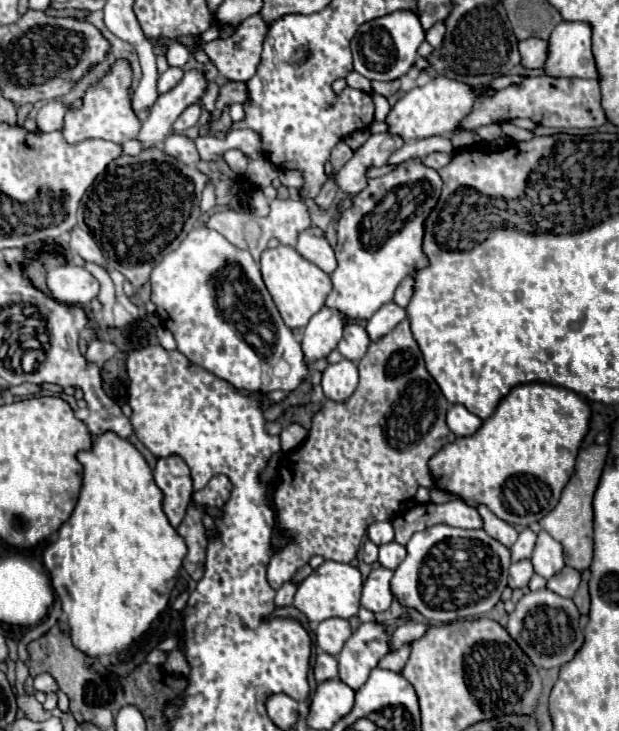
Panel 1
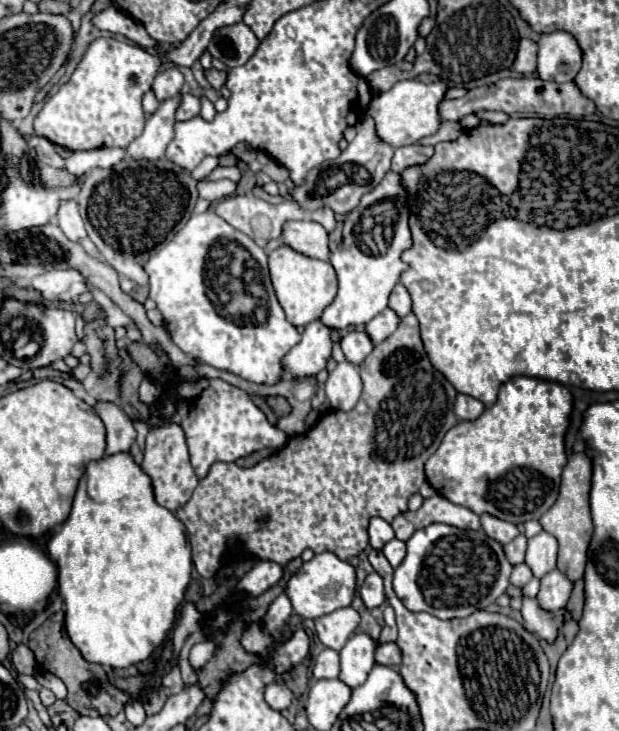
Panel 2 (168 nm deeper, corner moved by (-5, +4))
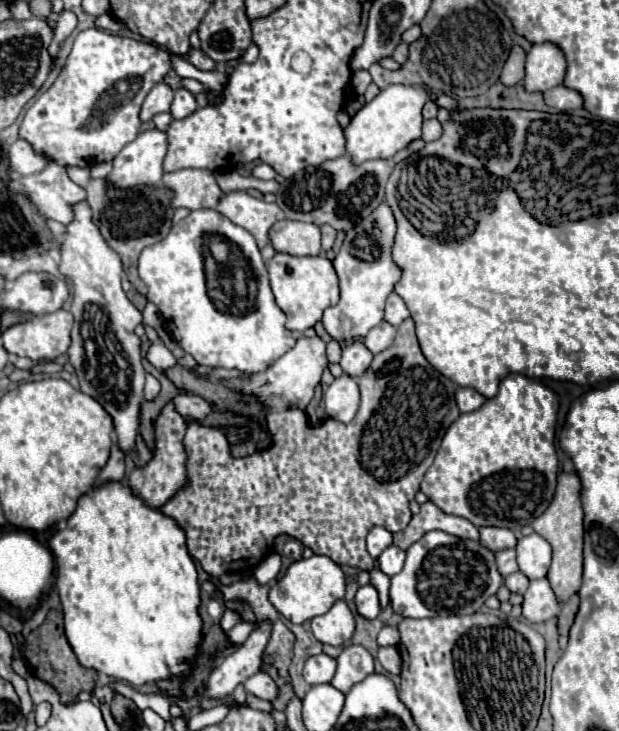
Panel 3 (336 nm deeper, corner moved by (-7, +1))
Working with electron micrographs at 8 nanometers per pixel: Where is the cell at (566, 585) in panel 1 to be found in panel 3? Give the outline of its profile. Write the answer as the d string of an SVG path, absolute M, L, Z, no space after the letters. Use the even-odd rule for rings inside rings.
M546 578L542 580L532 580L528 590L524 592L524 602L522 602L522 616L528 622L546 622L554 616L558 616L560 606L554 598L554 592L550 590L550 584Z

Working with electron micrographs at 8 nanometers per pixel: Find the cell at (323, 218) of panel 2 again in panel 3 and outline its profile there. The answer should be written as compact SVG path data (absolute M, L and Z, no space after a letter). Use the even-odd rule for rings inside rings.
M320 226L322 232L322 252L328 252L336 240L336 230L332 226Z

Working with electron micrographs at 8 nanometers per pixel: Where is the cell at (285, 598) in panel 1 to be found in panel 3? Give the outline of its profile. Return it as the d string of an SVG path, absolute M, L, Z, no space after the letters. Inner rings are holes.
M260 622L258 630L254 630L248 640L238 646L228 658L212 670L208 684L206 684L206 694L210 698L222 698L228 696L238 684L246 682L250 674L256 674L262 664L262 652L270 640L272 626L268 622Z

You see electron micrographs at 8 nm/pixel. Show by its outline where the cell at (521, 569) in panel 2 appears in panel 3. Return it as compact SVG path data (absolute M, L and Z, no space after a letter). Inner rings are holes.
M514 572L514 574L510 574L510 576L506 576L506 578L504 578L504 586L506 586L510 592L524 594L528 584L530 584L530 580L528 580L522 572Z

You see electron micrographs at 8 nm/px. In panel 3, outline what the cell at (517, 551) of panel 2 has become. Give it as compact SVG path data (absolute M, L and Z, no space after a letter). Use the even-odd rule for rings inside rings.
M502 550L496 554L496 564L498 564L498 572L502 576L508 576L512 572L518 572L518 564L516 564L516 554L514 550Z

